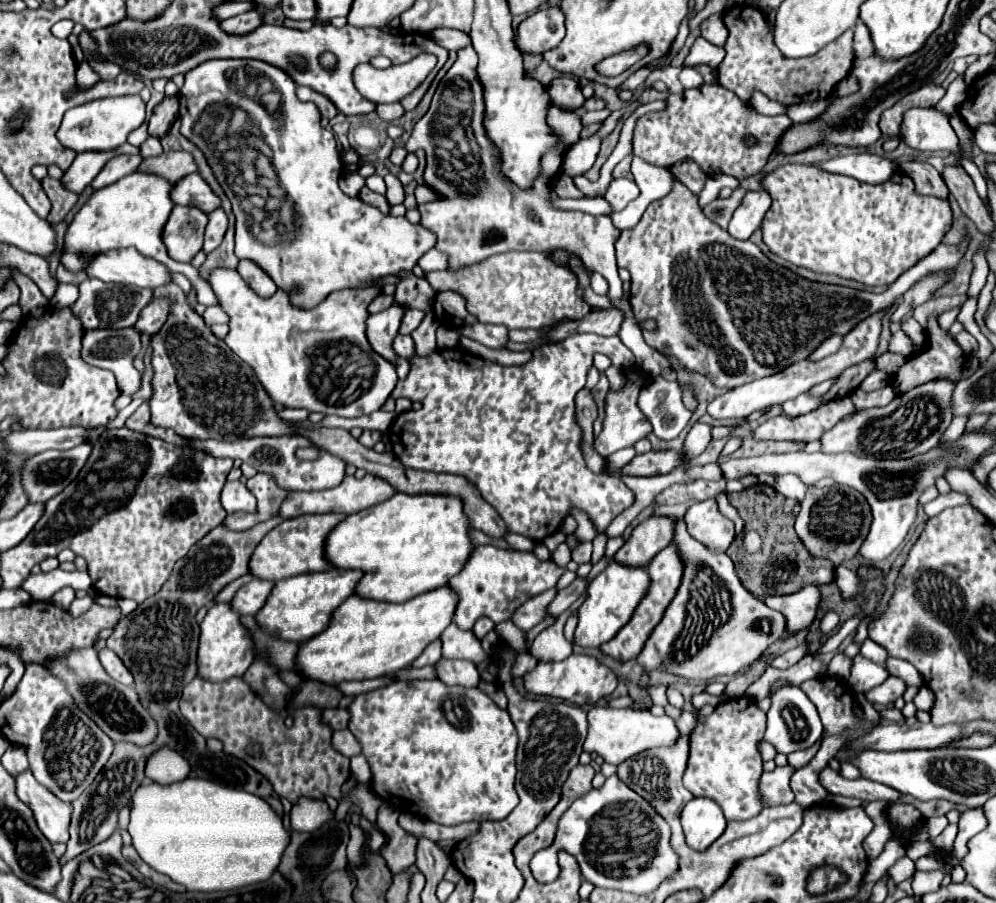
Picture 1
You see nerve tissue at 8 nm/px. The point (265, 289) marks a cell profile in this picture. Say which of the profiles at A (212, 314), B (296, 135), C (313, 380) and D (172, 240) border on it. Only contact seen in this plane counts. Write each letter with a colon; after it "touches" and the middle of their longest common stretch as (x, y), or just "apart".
A: apart
B: touches (261, 269)
C: touches (251, 288)
D: apart

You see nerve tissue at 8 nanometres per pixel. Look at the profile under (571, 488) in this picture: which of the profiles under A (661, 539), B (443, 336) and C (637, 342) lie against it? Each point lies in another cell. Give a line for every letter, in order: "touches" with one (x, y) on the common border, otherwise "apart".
A: apart
B: touches (448, 348)
C: touches (627, 347)

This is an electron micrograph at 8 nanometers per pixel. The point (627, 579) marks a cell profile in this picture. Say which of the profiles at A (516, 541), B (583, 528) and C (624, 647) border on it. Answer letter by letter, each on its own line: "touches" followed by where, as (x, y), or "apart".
A: apart
B: apart
C: touches (634, 611)

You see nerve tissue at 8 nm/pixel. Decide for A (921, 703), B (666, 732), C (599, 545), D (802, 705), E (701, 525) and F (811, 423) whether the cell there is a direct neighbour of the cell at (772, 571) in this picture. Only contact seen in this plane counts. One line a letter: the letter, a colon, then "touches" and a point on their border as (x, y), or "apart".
A: apart
B: apart
C: apart
D: apart
E: touches (730, 544)
F: apart

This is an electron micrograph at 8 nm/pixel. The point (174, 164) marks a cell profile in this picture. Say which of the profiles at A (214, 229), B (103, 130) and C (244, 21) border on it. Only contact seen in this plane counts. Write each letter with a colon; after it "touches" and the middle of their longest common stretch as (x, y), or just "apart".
A: apart
B: apart
C: apart

